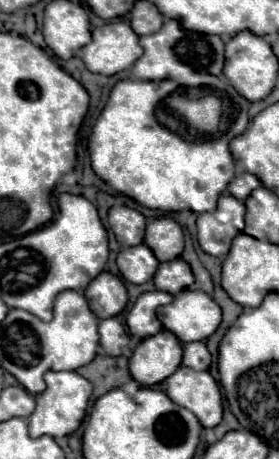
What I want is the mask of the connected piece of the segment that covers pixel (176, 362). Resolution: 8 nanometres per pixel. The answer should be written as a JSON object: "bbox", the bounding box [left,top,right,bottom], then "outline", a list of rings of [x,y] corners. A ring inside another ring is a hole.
{"bbox":[130,330,182,386],"outline":[[[162,330],[150,338],[144,338],[132,358],[130,374],[142,386],[154,386],[166,380],[182,362],[182,344],[174,334]]]}

